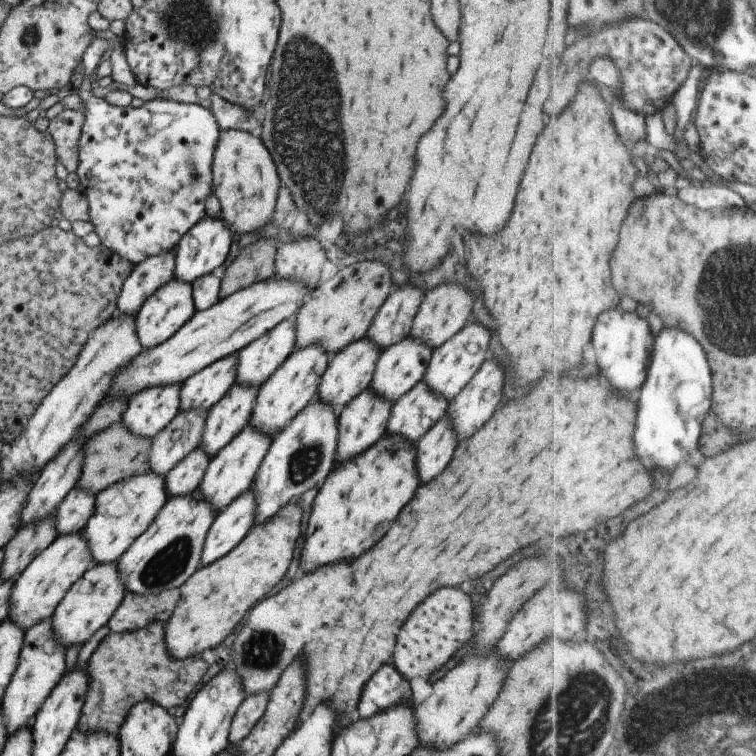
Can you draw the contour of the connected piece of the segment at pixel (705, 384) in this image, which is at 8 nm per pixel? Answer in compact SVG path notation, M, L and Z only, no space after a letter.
M665 325L655 337L648 379L636 396L635 444L639 458L653 462L653 468L665 472L675 470L699 442L705 416L712 410L715 380L708 352L694 334Z

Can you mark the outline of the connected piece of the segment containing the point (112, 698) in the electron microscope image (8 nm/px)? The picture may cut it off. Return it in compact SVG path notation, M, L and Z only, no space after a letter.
M152 622L133 632L108 633L86 660L86 677L88 678L87 696L82 704L78 718L77 730L81 732L106 732L114 735L124 721L128 710L141 700L150 700L165 710L171 706L181 706L187 696L195 690L197 682L207 670L207 663L200 655L184 659L174 659L167 651L164 641L164 623Z

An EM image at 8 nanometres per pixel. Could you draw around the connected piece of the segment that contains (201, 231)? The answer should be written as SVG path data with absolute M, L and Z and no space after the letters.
M205 216L179 239L175 246L174 258L174 276L173 279L179 279L190 284L199 275L211 273L213 268L222 265L227 256L233 232L221 220L220 217Z

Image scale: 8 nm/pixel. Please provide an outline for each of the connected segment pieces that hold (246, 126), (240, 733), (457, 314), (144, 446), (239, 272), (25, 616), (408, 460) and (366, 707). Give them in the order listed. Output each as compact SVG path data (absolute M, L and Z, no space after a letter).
M210 93L208 98L211 102L211 114L215 117L220 130L239 129L253 132L255 128L259 128L260 122L257 121L253 111L220 99L213 93Z
M261 691L257 695L245 696L239 703L228 728L228 742L231 745L237 745L251 732L253 725L264 713L268 696L269 692Z
M455 282L441 283L434 286L424 294L424 299L414 316L409 337L429 345L432 350L435 347L440 347L469 322L471 304L473 304L471 292L467 292L463 286L459 286Z
M115 423L84 441L82 473L75 487L96 495L110 484L143 474L149 470L148 450L151 439L130 433L123 423Z
M260 238L241 247L220 278L218 296L224 299L233 292L245 288L254 282L275 276L274 256L277 239Z
M83 530L66 535L57 535L51 544L40 552L15 578L10 595L9 610L7 619L11 619L16 625L19 625L25 632L33 624L51 617L61 598L65 596L69 587L81 578L81 575L93 564L90 557L90 548L86 538L81 534Z
M384 435L352 459L337 463L324 478L307 518L301 566L311 572L335 560L351 560L371 548L391 526L417 488L416 448L401 435Z
M383 664L377 668L377 672L373 672L373 676L369 676L355 710L359 712L359 718L369 718L371 714L385 710L391 704L409 702L409 698L411 692L407 690L405 678L401 678L399 671L395 672L391 664Z

